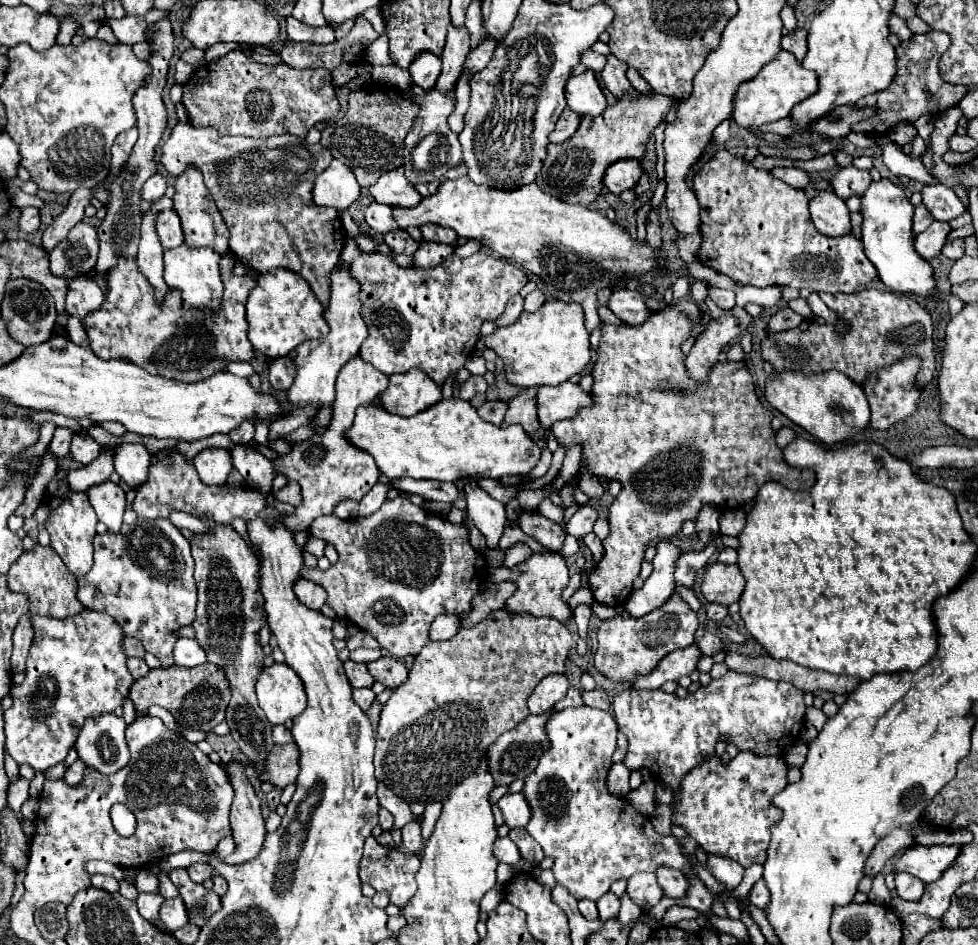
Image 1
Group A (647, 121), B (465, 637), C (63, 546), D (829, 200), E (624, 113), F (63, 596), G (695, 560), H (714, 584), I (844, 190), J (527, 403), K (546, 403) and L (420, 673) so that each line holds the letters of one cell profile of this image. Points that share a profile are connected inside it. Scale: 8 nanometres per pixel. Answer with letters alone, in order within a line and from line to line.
A E
B L
C
D
F
G
H
I
J
K

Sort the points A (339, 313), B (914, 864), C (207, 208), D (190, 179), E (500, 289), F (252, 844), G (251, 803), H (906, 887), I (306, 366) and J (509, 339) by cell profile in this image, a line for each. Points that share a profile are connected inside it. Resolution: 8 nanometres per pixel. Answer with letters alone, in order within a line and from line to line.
A I
B
C D
E
F G
H
J

